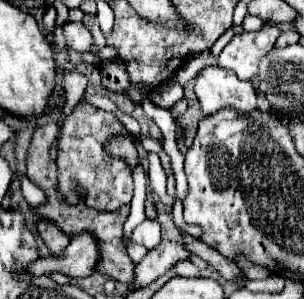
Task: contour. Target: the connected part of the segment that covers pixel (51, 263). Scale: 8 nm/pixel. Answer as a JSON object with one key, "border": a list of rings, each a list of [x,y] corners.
{"border":[[[82,233],[73,235],[70,245],[60,253],[60,255],[48,255],[40,257],[38,261],[30,263],[26,267],[28,275],[52,275],[52,273],[64,273],[68,277],[80,279],[88,277],[98,261],[98,243],[94,241],[92,235]]]}

